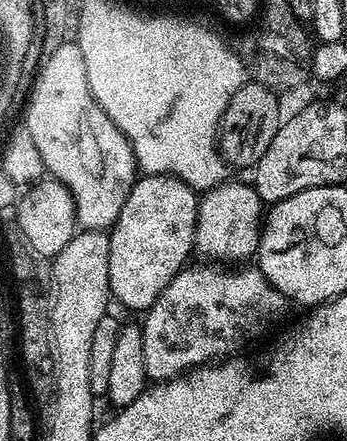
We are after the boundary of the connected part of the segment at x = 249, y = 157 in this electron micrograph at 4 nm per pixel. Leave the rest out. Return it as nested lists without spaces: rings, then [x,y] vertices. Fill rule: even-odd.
[[[249,80],[226,103],[226,111],[220,120],[218,148],[221,157],[229,166],[248,165],[254,167],[266,155],[266,147],[274,143],[274,135],[280,130],[280,101],[275,92],[258,82]]]

